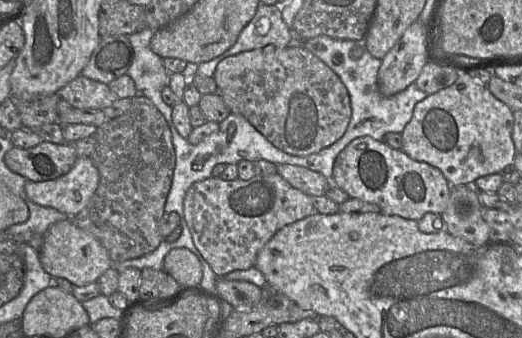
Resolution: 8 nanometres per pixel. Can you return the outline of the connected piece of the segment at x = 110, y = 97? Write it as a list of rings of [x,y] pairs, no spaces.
[[[79,75],[57,94],[74,108],[104,109],[110,106],[117,98],[110,91],[107,84]]]

